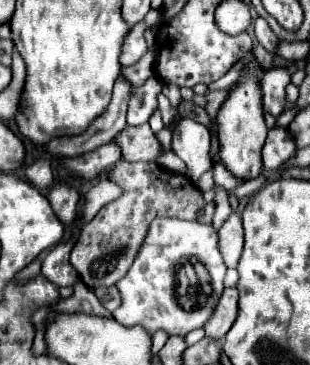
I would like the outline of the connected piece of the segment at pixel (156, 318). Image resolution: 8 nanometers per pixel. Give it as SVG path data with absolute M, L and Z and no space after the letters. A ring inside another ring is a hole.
M156 217L150 223L132 267L116 283L122 295L122 305L112 315L120 325L140 325L150 335L162 329L168 335L184 337L210 319L224 289L224 275L226 265L218 249L218 233L212 225L174 217ZM206 271L208 281L202 281L200 275L206 275Z

